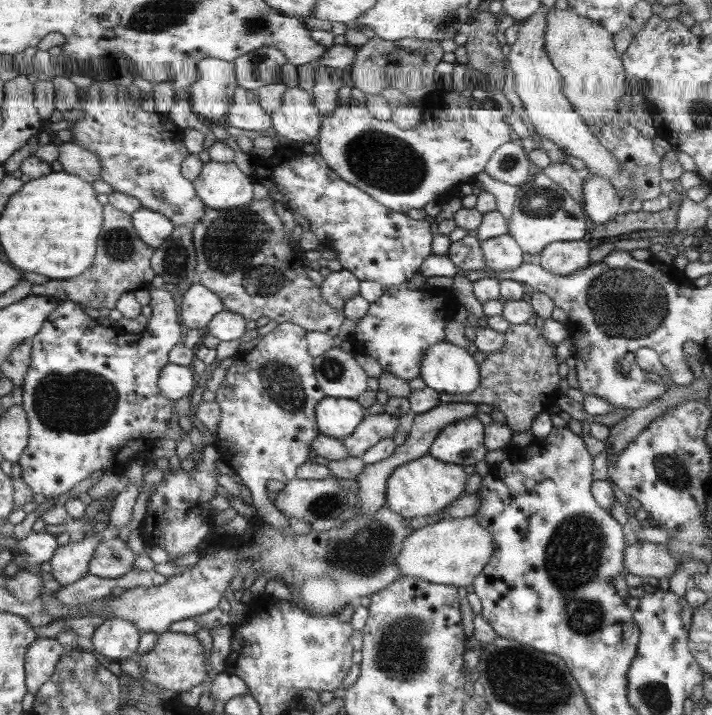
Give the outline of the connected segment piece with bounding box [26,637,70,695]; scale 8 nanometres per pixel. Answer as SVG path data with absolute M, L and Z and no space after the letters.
M39 637L34 643L27 652L26 683L28 692L36 695L56 671L60 657L70 648L47 637Z

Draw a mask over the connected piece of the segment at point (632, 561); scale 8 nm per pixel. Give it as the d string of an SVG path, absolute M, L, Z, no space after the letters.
M637 540L625 550L625 566L633 576L668 579L678 565L665 545Z

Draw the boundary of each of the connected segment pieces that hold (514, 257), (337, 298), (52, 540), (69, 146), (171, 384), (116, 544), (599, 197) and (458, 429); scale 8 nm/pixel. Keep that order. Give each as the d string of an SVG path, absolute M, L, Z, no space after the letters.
M505 233L495 238L480 241L483 257L485 257L486 268L490 270L510 271L521 266L522 249Z
M342 268L327 273L319 288L322 291L323 300L334 309L341 311L346 298L358 294L359 282L361 281L355 278L351 271Z
M32 531L24 539L18 541L16 549L20 552L26 552L22 561L16 553L16 559L20 561L21 568L26 568L27 565L43 565L44 562L49 562L54 557L55 551L60 547L59 540L56 535Z
M74 141L60 144L60 164L63 171L78 175L86 182L93 183L103 178L103 167L99 157L86 147Z
M167 364L158 378L158 387L165 399L179 401L189 396L193 390L193 374L187 366Z
M118 537L103 540L90 562L90 573L101 578L119 578L131 570L135 555Z
M582 175L582 205L595 225L611 220L621 211L620 196L609 181L597 176Z
M463 418L445 426L433 440L428 454L441 462L473 466L486 453L484 426L476 418Z

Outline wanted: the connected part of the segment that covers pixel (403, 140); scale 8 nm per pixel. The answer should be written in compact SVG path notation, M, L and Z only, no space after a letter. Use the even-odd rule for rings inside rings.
M341 105L330 115L321 117L321 128L318 132L316 152L326 162L326 166L338 175L339 179L366 191L371 198L376 199L383 206L406 213L411 208L423 208L425 202L437 198L443 192L449 192L451 186L467 182L471 176L476 176L484 170L491 153L507 140L514 140L509 136L509 125L505 122L499 110L491 108L471 108L469 110L469 124L467 130L457 122L457 130L451 130L435 120L421 121L417 126L402 130L391 121L378 120L369 113L365 106Z

